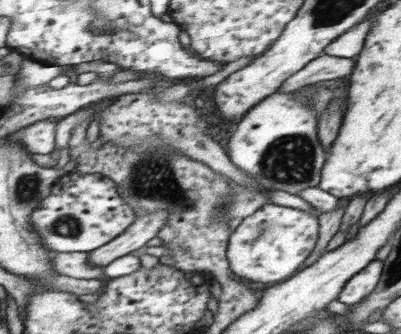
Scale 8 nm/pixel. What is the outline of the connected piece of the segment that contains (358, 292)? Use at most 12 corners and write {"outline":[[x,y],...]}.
{"outline":[[383,261],[371,262],[341,290],[337,300],[347,306],[374,291]]}

